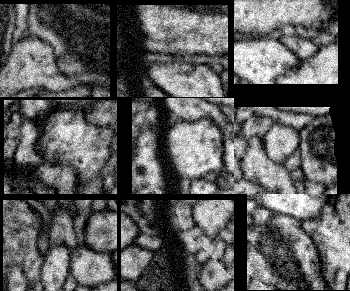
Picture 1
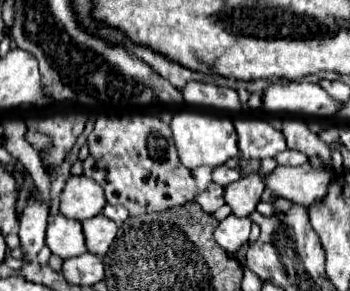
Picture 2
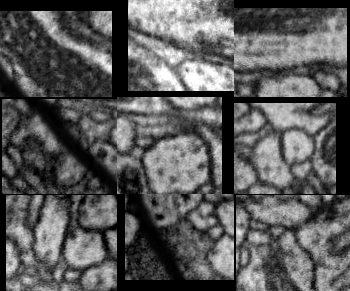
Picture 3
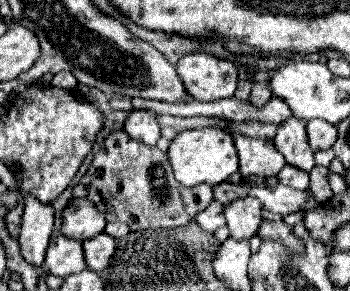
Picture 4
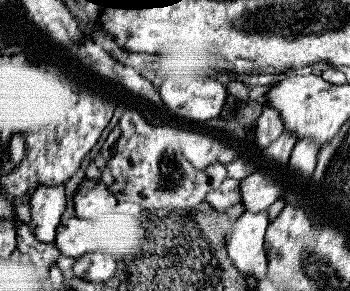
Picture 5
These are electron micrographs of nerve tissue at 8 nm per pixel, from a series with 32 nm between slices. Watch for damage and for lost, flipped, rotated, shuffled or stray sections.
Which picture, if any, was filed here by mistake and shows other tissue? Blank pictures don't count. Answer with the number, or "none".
none

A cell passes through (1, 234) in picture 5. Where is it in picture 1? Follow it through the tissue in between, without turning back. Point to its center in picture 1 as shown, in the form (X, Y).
(16, 288)

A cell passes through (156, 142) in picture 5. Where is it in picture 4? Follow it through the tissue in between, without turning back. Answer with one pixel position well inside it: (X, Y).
(132, 183)

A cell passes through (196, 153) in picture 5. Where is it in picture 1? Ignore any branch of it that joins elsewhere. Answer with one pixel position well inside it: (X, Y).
(191, 151)

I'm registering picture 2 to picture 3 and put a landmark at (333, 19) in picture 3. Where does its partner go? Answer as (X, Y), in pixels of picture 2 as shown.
(345, 31)

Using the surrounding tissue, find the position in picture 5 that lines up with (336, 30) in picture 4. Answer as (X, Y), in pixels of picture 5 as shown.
(327, 45)

